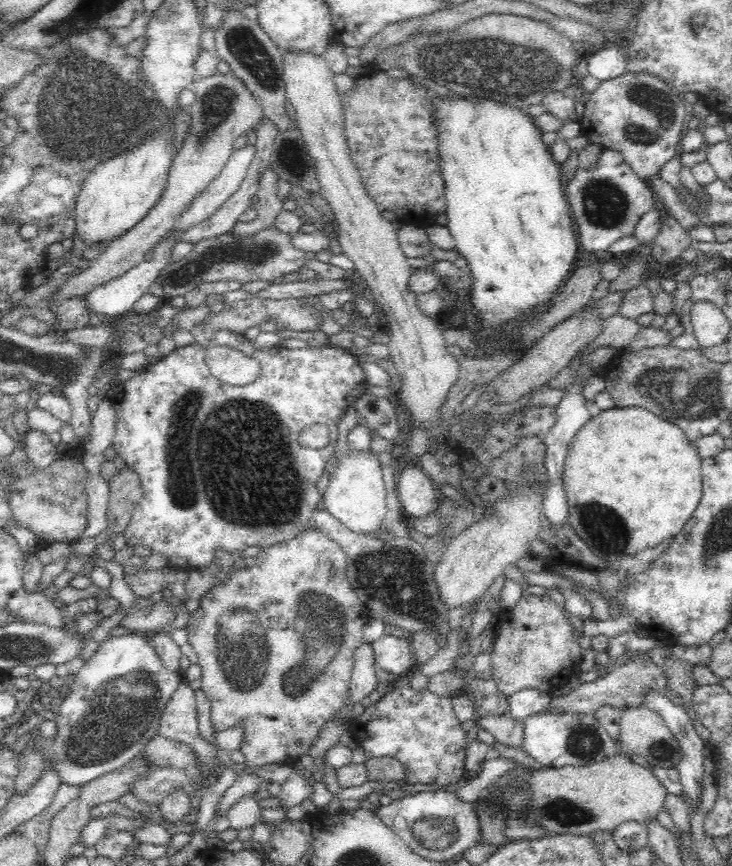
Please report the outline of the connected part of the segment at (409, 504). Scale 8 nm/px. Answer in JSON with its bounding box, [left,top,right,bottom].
[397,464,440,521]

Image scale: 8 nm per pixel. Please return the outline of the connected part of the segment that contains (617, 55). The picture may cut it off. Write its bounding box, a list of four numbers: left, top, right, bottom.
[587,44,627,81]

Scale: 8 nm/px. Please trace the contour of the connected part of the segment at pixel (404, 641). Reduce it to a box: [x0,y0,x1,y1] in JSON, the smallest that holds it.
[371,634,413,678]

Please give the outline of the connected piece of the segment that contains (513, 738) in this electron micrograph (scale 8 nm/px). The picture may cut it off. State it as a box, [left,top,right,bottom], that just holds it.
[476,714,524,750]

